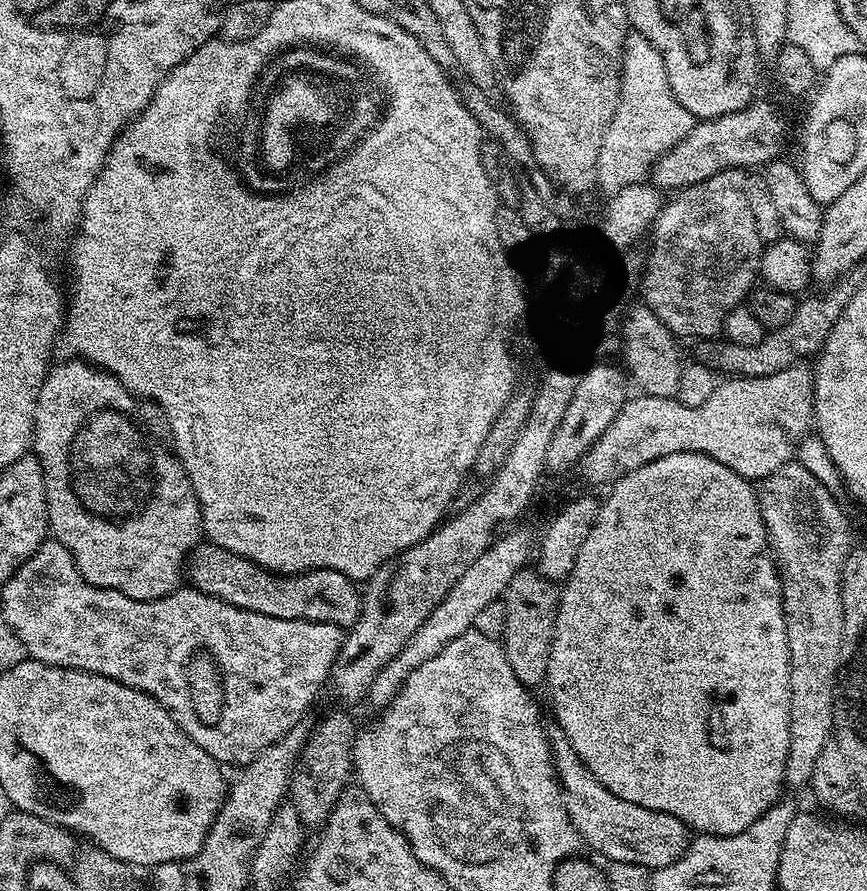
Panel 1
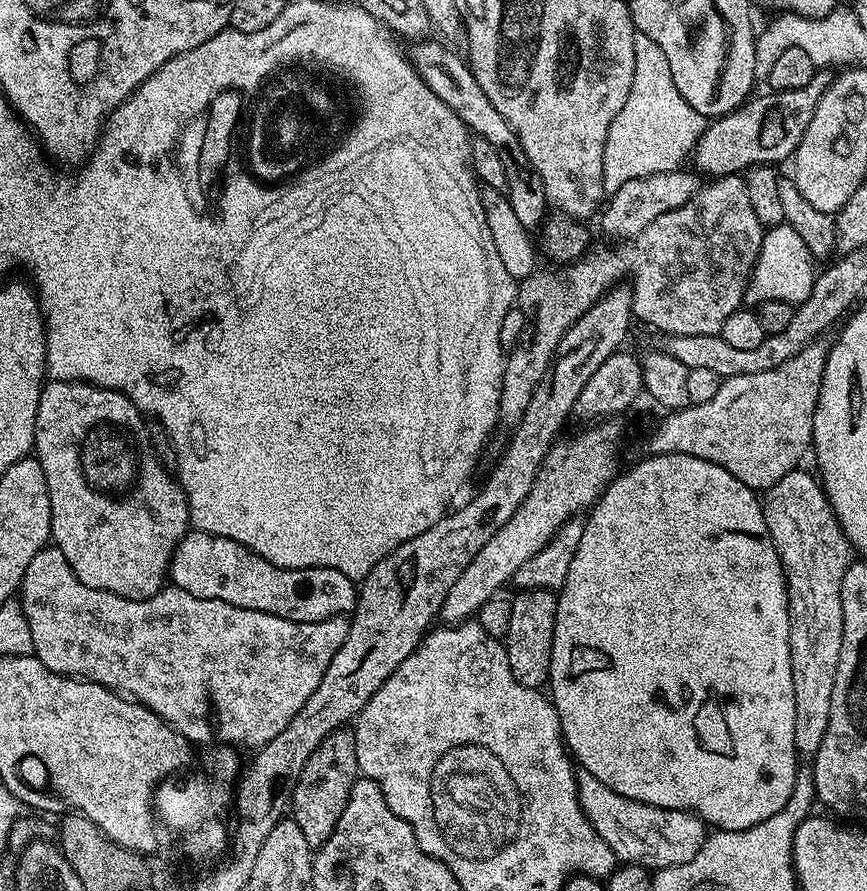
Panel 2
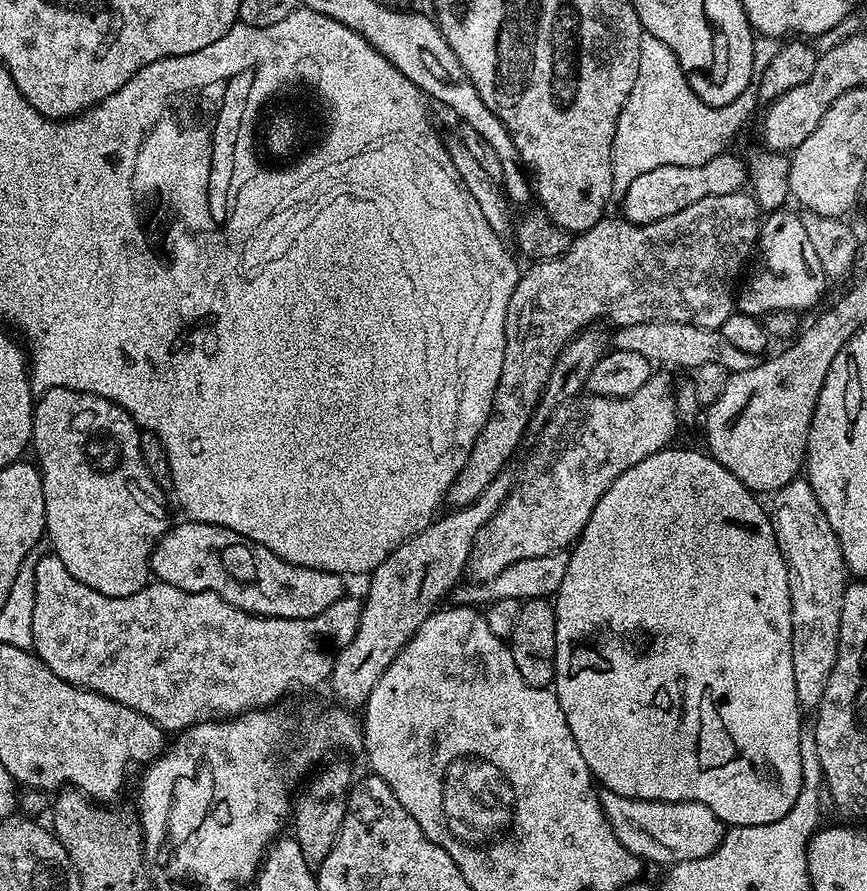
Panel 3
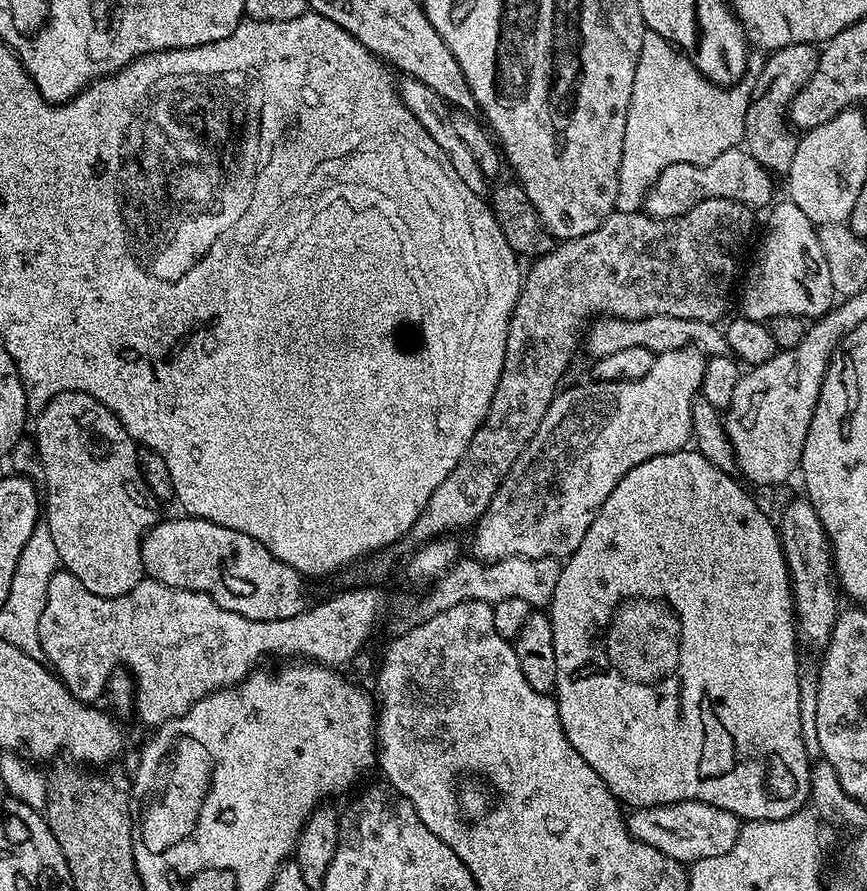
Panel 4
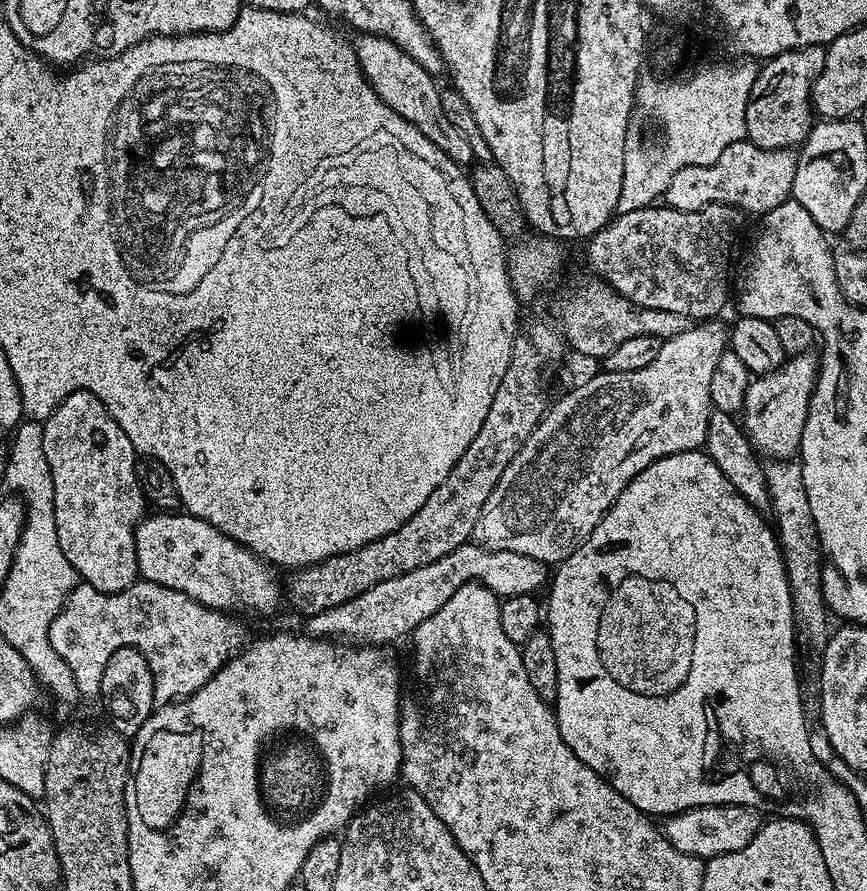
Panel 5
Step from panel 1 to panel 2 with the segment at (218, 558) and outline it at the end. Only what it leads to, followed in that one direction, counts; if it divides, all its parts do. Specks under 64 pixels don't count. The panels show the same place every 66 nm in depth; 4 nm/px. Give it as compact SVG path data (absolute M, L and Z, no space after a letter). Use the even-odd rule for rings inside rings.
M199 530L189 531L188 535L178 542L178 546L172 552L172 560L168 563L167 579L175 587L186 590L198 598L230 602L230 606L274 614L290 622L322 622L326 618L348 616L356 611L357 581L346 578L342 570L283 568L281 564L271 564L266 558L254 554L249 548L230 538L211 536L208 532Z

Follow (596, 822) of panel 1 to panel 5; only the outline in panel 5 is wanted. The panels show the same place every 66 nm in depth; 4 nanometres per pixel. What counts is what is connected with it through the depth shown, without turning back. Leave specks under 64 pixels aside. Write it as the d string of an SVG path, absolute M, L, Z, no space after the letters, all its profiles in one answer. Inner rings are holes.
M711 804L667 817L663 821L662 831L665 838L678 850L691 856L711 858L742 850L742 846L746 846L746 842L754 838L761 823L761 813L755 808L743 808L737 804Z

